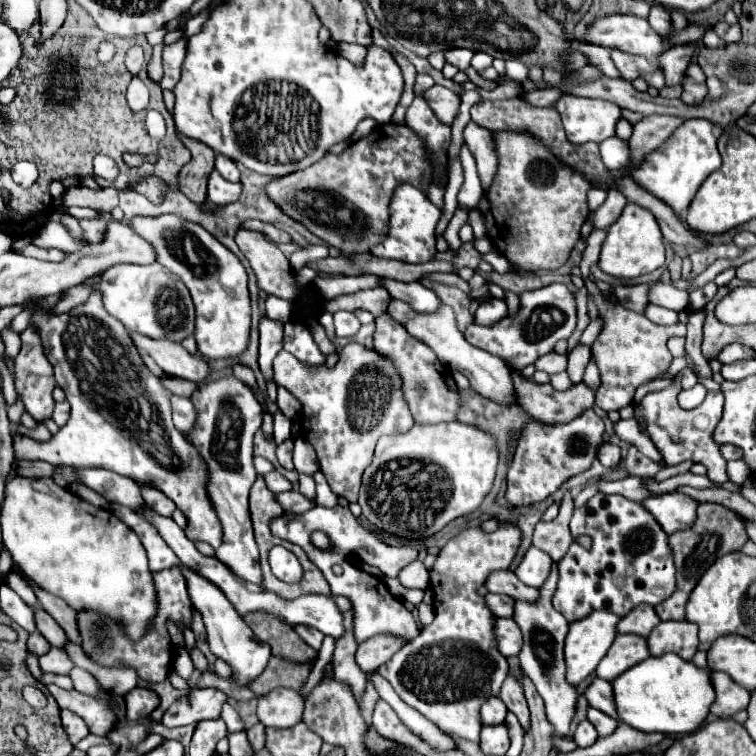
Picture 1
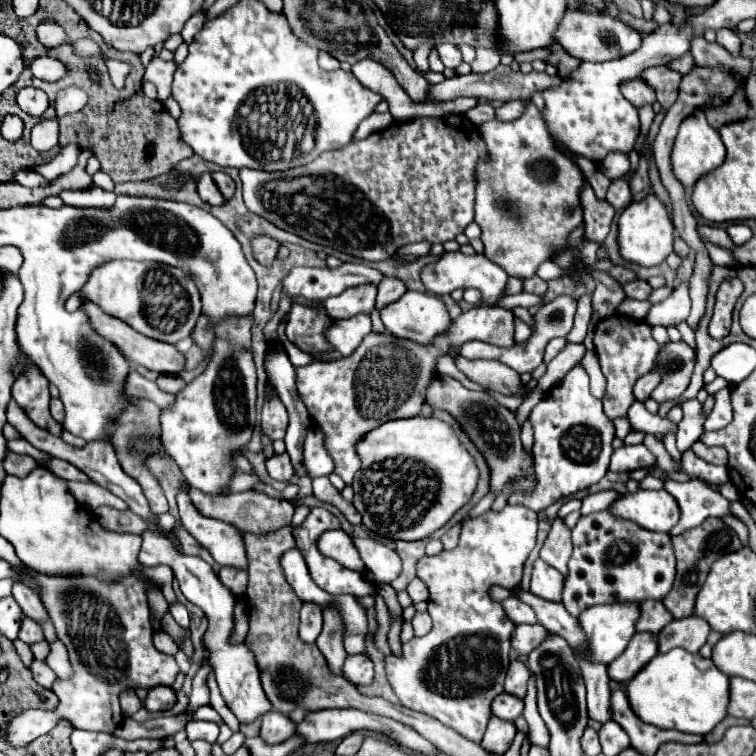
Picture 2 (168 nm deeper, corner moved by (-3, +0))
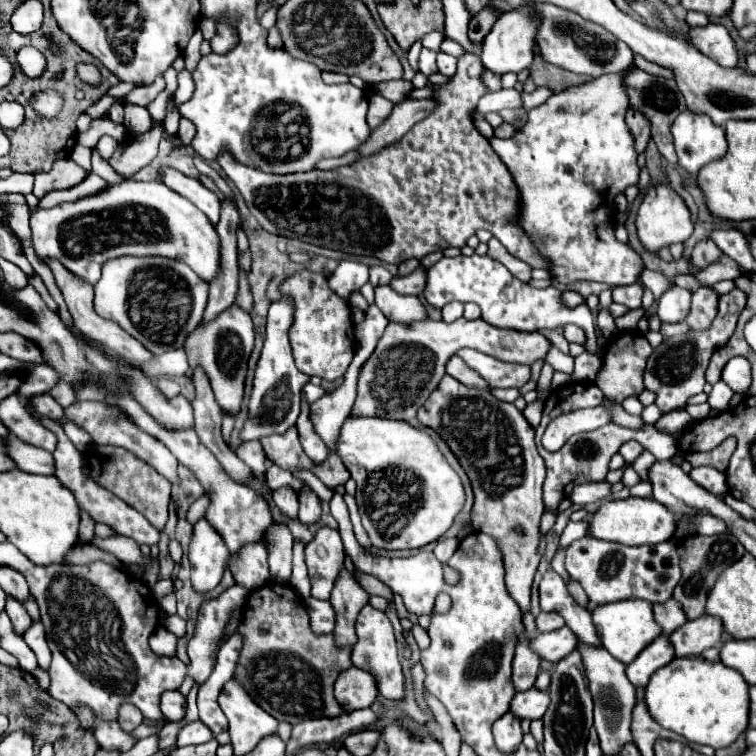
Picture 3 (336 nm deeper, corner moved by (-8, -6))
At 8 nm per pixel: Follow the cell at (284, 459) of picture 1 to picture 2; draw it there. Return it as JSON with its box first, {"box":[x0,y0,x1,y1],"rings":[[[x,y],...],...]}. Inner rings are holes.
{"box":[266,453,294,481],"rings":[[[284,453],[284,455],[274,455],[272,459],[266,461],[266,469],[268,469],[268,475],[276,481],[292,481],[294,473],[292,473],[292,463],[290,463],[290,457]]]}

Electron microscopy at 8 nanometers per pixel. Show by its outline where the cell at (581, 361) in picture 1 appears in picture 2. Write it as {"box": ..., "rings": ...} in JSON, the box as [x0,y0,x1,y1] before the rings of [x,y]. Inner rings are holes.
{"box":[508,365,614,511],"rings":[[[574,365],[562,381],[532,409],[530,423],[534,427],[532,457],[538,475],[538,485],[530,493],[518,493],[508,499],[510,505],[524,505],[532,511],[542,511],[558,499],[570,497],[598,483],[610,463],[614,423],[602,413],[602,403],[588,389],[588,375],[580,365]]]}

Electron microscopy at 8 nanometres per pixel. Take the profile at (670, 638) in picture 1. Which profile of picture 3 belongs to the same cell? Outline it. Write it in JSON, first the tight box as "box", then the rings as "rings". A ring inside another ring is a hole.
{"box":[669,615,723,657],"rings":[[[703,615],[695,621],[687,621],[683,627],[679,627],[675,633],[669,635],[675,647],[675,657],[701,655],[705,649],[719,645],[721,631],[723,631],[721,621],[711,615]]]}

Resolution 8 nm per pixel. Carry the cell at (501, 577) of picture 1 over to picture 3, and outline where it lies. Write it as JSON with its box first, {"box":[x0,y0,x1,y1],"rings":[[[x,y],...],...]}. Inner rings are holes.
{"box":[577,639,635,755],"rings":[[[577,639],[577,651],[581,653],[585,673],[589,679],[589,691],[595,703],[595,729],[601,739],[601,749],[605,755],[617,755],[627,741],[633,741],[629,727],[631,727],[631,709],[635,705],[635,687],[625,677],[625,665],[621,661],[615,661],[615,657],[607,653],[607,649]]]}

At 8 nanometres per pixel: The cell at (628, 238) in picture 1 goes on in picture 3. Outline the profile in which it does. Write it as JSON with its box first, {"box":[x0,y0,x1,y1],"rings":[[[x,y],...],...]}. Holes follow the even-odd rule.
{"box":[635,185,693,253],"rings":[[[659,185],[659,187],[647,191],[647,195],[637,211],[635,225],[637,225],[637,237],[649,253],[659,253],[663,247],[669,247],[673,243],[683,243],[693,233],[693,223],[691,223],[687,205],[673,189],[669,189],[665,185]]]}

